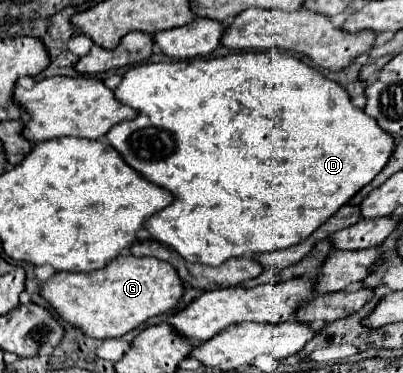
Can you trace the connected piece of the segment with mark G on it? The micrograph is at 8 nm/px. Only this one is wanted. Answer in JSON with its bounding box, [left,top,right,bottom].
[40,255,186,339]

